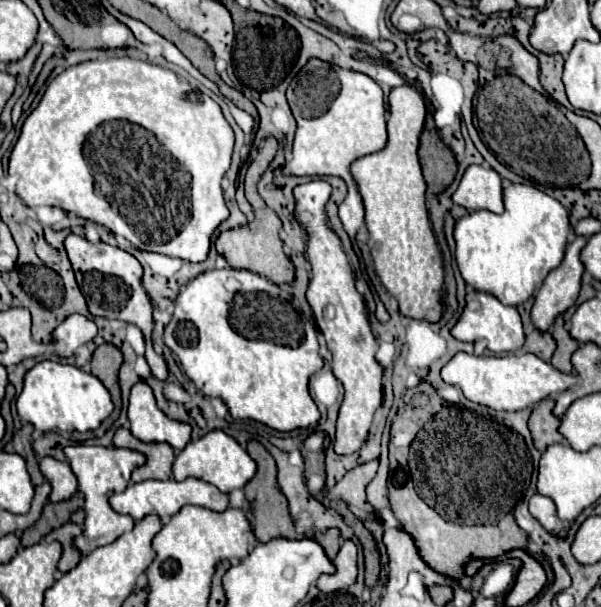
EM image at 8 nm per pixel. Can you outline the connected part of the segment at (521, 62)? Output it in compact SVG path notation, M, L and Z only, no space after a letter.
M506 35L506 43L512 43L512 45L508 45L508 47L512 47L512 51L514 51L514 75L520 77L520 79L522 79L528 87L532 87L534 91L544 93L544 89L542 89L542 85L540 85L540 81L538 81L540 61L538 61L532 53L528 53L528 51L520 45L520 41L518 41L516 37L508 37L508 35Z

